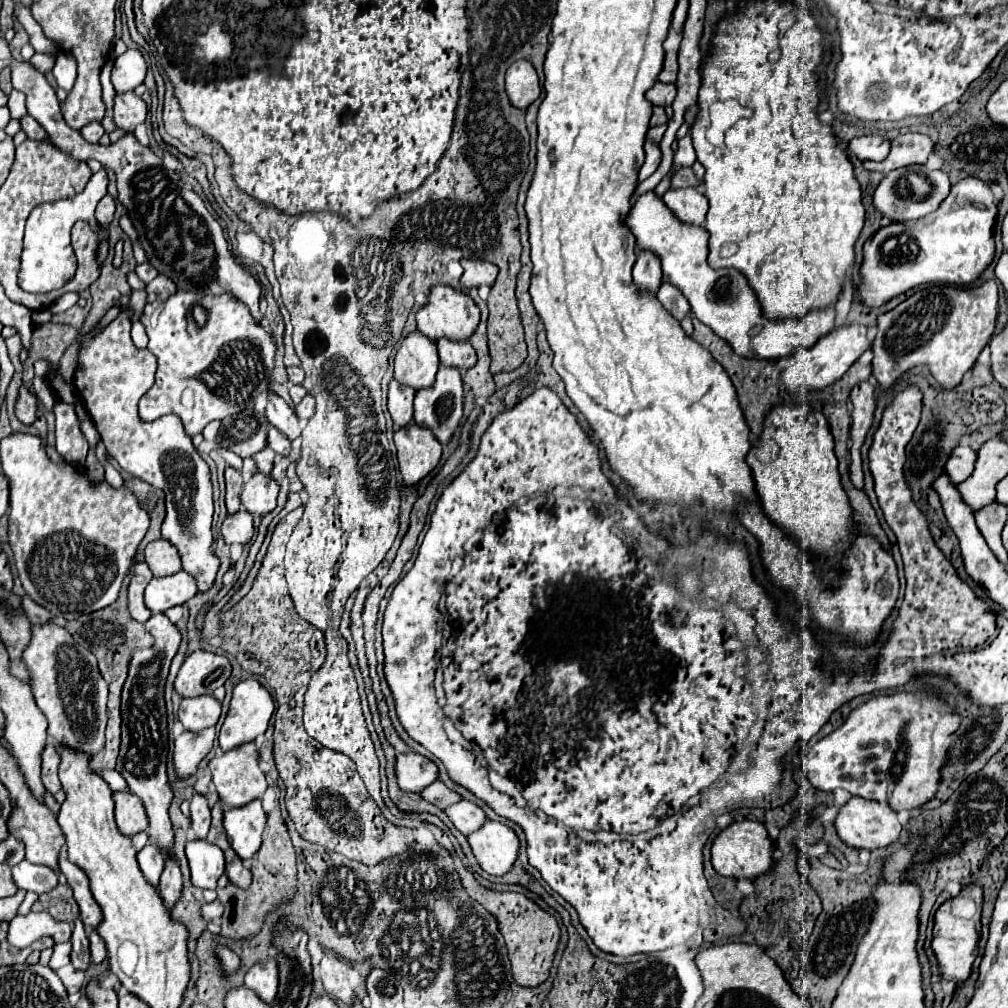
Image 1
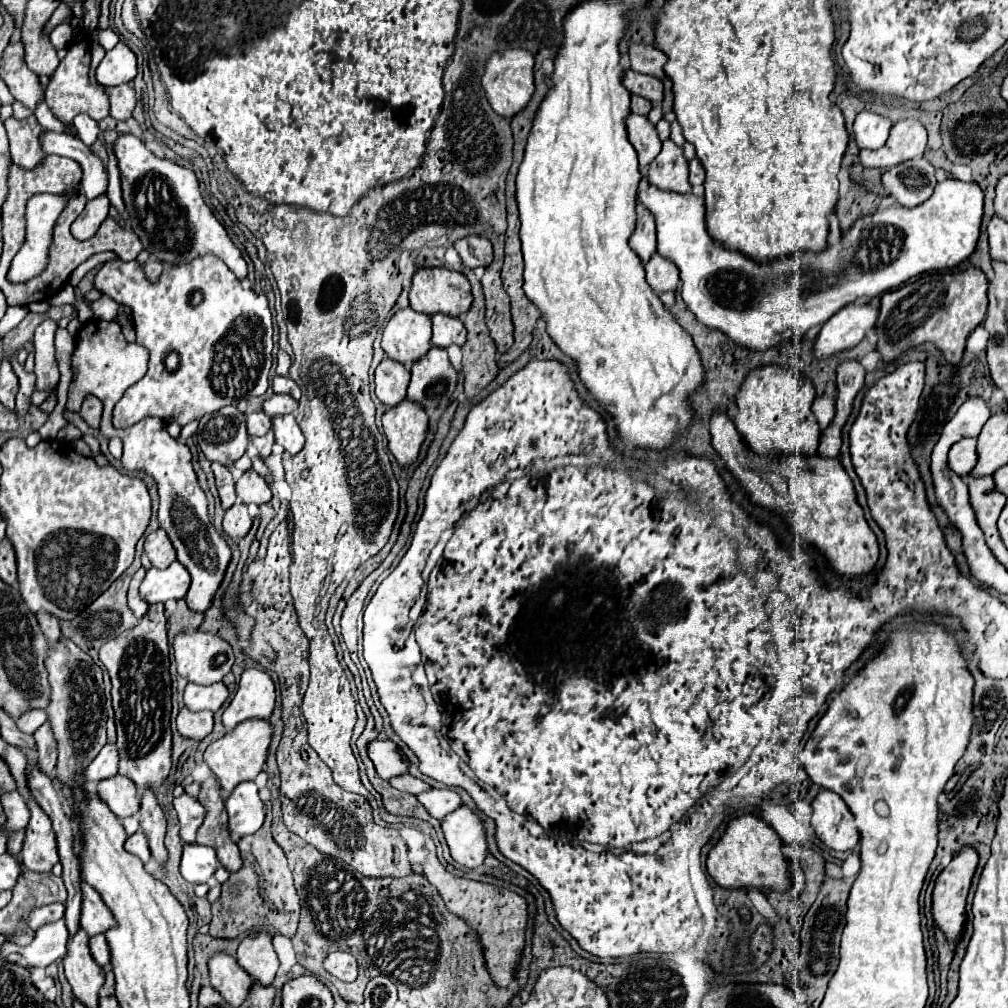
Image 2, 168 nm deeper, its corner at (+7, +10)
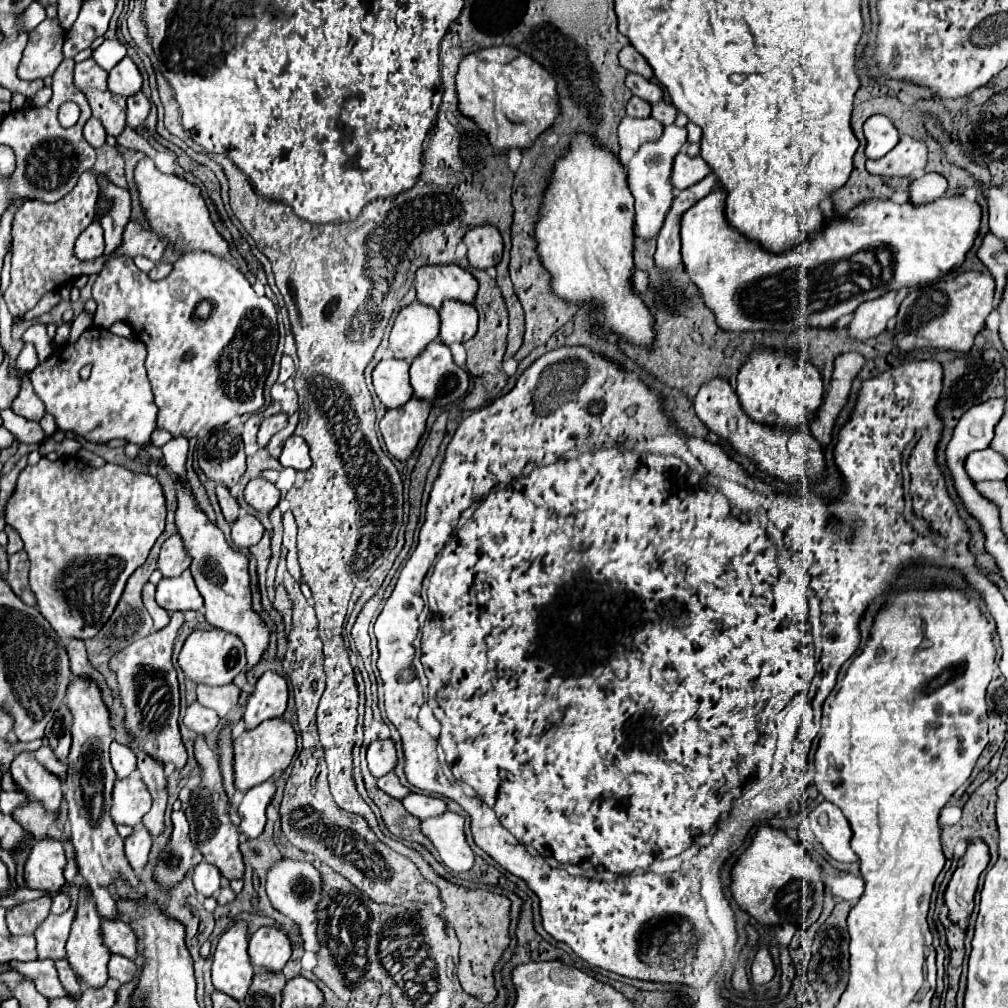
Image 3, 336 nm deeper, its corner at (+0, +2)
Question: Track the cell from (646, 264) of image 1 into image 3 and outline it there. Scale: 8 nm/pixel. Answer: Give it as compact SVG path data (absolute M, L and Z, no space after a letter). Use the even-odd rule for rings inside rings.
M675 124L665 126L661 138L641 144L641 148L631 156L631 160L625 166L627 178L629 178L629 190L635 198L635 232L641 238L655 238L657 232L661 230L661 224L673 200L673 186L671 186L673 158L677 156L677 152L685 142L687 142L685 128L679 128Z

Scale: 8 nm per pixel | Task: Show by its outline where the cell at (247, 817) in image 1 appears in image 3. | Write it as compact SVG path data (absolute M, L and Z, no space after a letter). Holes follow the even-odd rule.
M267 780L267 782L251 788L243 796L243 800L239 804L239 818L241 818L239 828L249 838L257 838L263 832L263 826L265 826L265 808L273 800L275 792L277 792L275 782Z

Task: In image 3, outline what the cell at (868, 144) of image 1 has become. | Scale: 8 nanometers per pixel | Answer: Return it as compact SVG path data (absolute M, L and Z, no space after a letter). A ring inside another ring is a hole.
M879 114L871 116L865 122L863 130L867 138L867 148L865 148L867 158L883 158L899 142L897 128L891 124L887 116L879 116Z

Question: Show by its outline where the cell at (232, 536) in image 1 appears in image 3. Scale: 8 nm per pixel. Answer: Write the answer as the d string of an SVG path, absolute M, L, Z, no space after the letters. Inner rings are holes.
M245 514L245 516L239 516L235 522L233 522L233 542L239 546L239 548L249 548L253 544L257 544L263 536L265 528L263 524L251 516L251 514Z

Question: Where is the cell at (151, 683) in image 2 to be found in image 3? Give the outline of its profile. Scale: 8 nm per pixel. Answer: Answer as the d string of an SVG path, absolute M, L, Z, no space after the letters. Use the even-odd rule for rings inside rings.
M173 612L171 622L137 642L125 648L121 654L113 656L111 670L119 680L119 696L125 708L125 724L131 736L137 740L137 746L157 760L171 762L175 768L181 768L187 762L187 750L183 746L177 718L179 718L179 684L177 672L171 664L173 640L179 628L185 622L183 612Z

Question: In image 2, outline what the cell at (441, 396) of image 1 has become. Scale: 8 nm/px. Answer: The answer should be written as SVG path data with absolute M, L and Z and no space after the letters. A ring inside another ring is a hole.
M430 348L422 360L412 366L412 380L408 386L408 400L420 404L428 416L440 404L442 396L450 396L456 388L456 370L448 360L448 352L442 348Z

